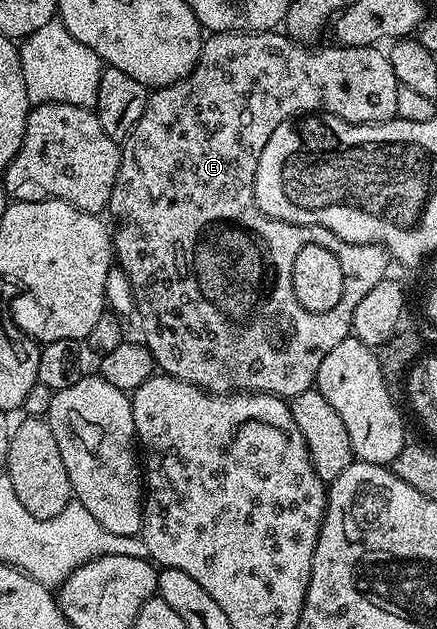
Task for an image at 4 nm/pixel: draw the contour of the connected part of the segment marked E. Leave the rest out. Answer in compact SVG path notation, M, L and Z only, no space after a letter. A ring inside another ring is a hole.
M276 30L271 31L219 31L210 34L208 38L201 44L201 52L197 58L195 69L187 77L183 77L179 81L175 81L175 85L167 85L166 87L156 88L150 94L147 101L147 109L143 109L143 117L139 117L139 121L135 121L135 129L131 129L131 133L120 144L121 160L119 161L119 173L115 177L115 185L113 192L109 198L108 214L111 216L115 226L112 228L111 234L113 237L113 245L119 245L119 235L123 231L123 219L121 219L121 211L139 211L137 203L151 203L151 215L153 215L153 231L159 233L163 229L163 239L161 239L161 247L169 245L169 255L167 255L167 273L165 277L169 279L169 287L171 289L139 289L139 301L133 301L136 318L141 318L141 331L143 342L149 348L153 355L153 362L164 374L175 377L179 381L187 381L196 387L202 387L204 391L211 391L214 395L228 395L230 393L260 393L262 395L277 395L283 400L291 400L299 393L310 390L317 382L317 374L319 373L319 365L323 365L323 357L327 357L327 353L331 353L331 349L335 349L335 345L339 345L339 341L350 338L353 330L353 318L355 317L355 305L359 305L359 301L363 301L363 297L367 297L367 293L371 293L371 289L375 289L375 285L379 285L379 281L383 281L389 274L389 266L391 260L388 251L379 246L377 243L348 243L339 237L335 237L335 233L326 227L300 227L294 223L287 221L279 221L267 217L259 209L259 205L253 196L253 186L255 185L255 169L259 165L259 157L263 153L263 145L267 145L267 141L271 137L271 133L275 133L275 129L279 129L279 125L283 121L292 119L298 115L308 115L310 113L324 113L334 115L348 123L385 123L388 119L397 118L397 106L395 105L396 98L399 97L399 84L395 77L395 69L391 69L391 61L388 54L380 46L374 45L371 47L342 47L340 45L332 45L333 47L319 47L315 51L310 46L304 43L299 43L295 39L289 38L288 34L278 33ZM171 251L187 251L187 271L185 271L185 257L173 257Z

